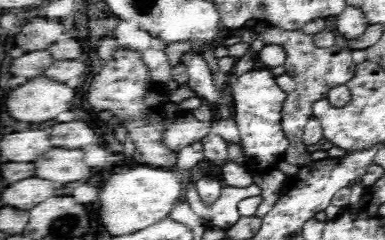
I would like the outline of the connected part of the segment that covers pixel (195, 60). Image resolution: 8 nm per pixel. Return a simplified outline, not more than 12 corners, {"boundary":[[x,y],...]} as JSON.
{"boundary":[[196,50],[182,62],[188,86],[204,100],[222,104],[222,92],[214,92],[208,62]]}

